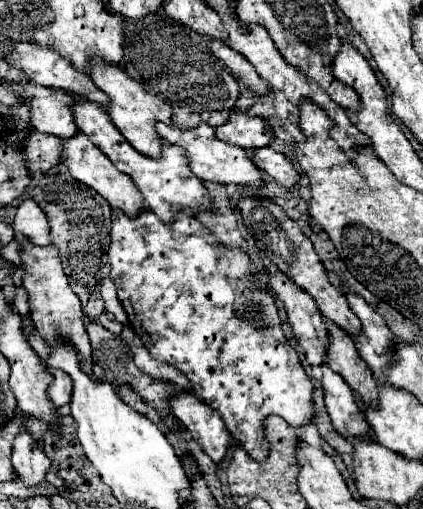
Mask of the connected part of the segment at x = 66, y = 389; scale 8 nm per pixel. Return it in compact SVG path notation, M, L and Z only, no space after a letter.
M52 370L50 374L54 376L54 382L52 382L50 388L48 388L50 400L52 400L56 406L68 404L70 398L72 398L72 380L70 380L70 376L68 376L66 372L62 372L62 370Z

